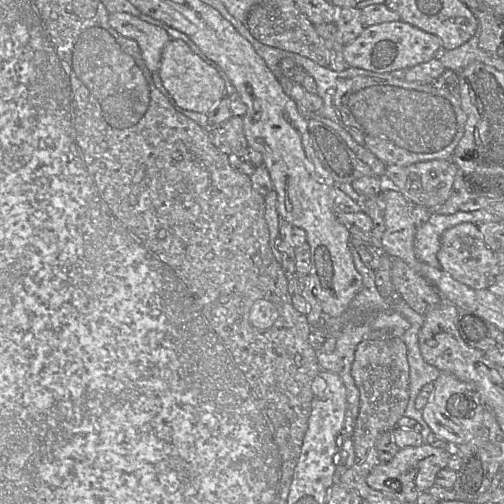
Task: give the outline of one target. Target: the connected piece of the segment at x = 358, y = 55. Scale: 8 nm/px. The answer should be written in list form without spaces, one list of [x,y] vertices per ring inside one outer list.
[[[399,20],[365,27],[357,38],[344,46],[343,56],[349,67],[390,73],[427,62],[438,57],[441,50],[441,41],[437,36]]]

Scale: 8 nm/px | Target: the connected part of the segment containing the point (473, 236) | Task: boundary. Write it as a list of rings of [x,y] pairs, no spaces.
[[[470,222],[460,223],[444,231],[437,258],[444,271],[473,289],[487,289],[501,273],[497,254],[485,244],[478,225]]]

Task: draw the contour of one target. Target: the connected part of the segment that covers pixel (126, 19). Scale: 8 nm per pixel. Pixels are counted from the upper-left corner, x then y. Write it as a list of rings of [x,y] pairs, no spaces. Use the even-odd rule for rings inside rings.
[[[125,12],[110,13],[109,24],[122,36],[135,40],[148,70],[158,72],[163,49],[171,39],[163,28]]]

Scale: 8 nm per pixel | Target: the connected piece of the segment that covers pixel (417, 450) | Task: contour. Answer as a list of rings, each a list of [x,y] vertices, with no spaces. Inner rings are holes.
[[[429,444],[401,448],[389,462],[381,462],[375,466],[366,478],[372,489],[381,491],[390,497],[403,502],[416,503],[418,496],[435,484],[437,473],[447,468],[454,450],[451,448],[435,448]]]

